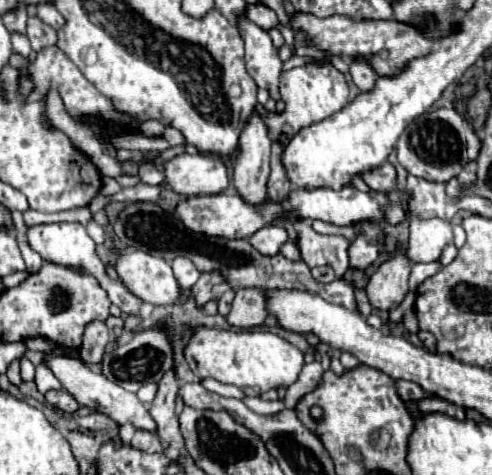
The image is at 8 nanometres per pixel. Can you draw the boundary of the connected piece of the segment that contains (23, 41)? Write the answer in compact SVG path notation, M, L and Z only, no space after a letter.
M18 31L12 33L12 45L14 45L14 51L16 53L22 53L22 55L30 55L30 41L26 35L18 35Z

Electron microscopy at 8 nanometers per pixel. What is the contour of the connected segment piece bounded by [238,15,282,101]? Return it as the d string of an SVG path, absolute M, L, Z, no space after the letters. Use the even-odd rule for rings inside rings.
M248 17L238 19L238 31L246 49L246 69L258 87L266 87L274 101L280 101L278 77L282 73L282 61L278 49L272 45L270 35L254 25Z

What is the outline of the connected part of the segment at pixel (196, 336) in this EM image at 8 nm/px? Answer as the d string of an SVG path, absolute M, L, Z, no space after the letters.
M198 327L184 349L184 357L190 361L194 375L200 379L212 377L220 383L236 385L240 389L258 387L258 393L280 385L292 385L304 367L304 353L300 349L270 331L258 329L224 331L218 327Z

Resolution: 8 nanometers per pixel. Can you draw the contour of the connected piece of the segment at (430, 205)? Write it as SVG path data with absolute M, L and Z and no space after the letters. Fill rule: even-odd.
M408 175L406 191L412 195L410 213L420 217L440 217L450 221L458 211L458 203L452 203L444 189L446 189L444 183L428 183L426 179Z

